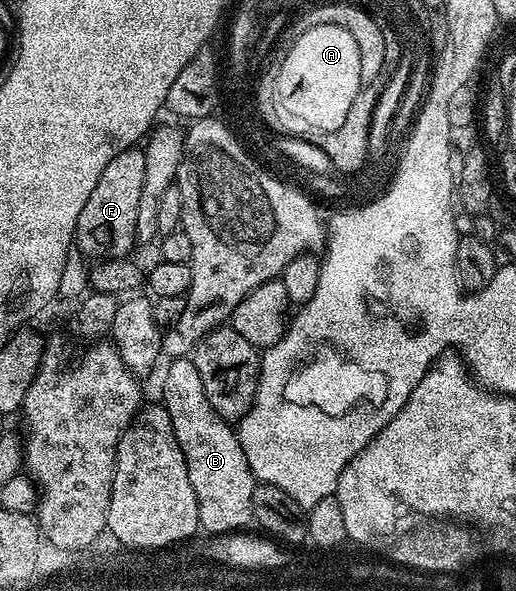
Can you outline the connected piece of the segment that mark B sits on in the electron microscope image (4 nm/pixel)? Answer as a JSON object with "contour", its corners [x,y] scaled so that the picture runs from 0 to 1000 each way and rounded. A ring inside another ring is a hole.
{"contour":[[[339,606],[326,616],[331,618],[316,643],[312,682],[328,701],[328,714],[335,714],[335,734],[366,795],[366,822],[374,822],[382,843],[386,892],[401,904],[428,902],[440,893],[450,900],[477,895],[490,880],[490,829],[498,814],[475,775],[461,729],[405,687],[376,607]]]}

